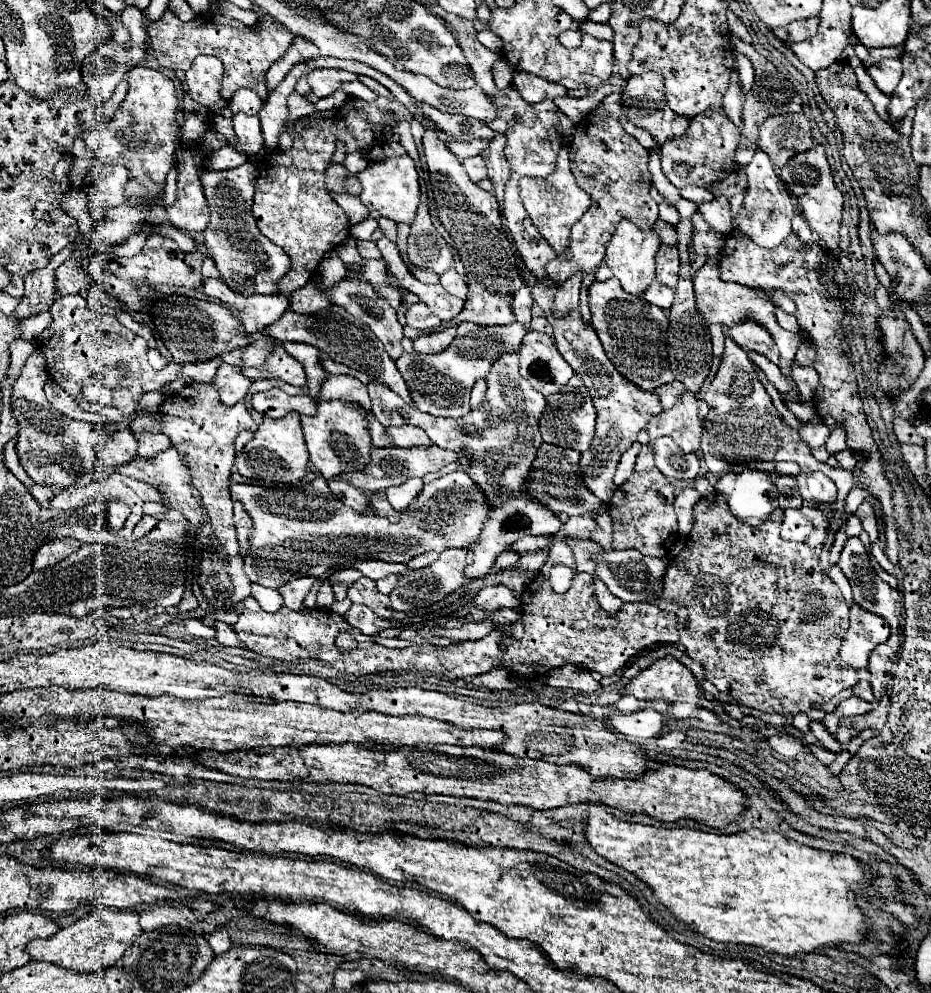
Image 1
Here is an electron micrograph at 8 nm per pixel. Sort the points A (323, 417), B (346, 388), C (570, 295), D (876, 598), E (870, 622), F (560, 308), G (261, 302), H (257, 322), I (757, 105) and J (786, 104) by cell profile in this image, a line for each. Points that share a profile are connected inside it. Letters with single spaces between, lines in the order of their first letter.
A
B
C F
D
E
G H
I J

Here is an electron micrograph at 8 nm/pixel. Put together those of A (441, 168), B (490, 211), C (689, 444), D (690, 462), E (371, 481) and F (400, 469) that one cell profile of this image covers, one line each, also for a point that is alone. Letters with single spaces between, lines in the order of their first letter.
A B
C
D
E F

